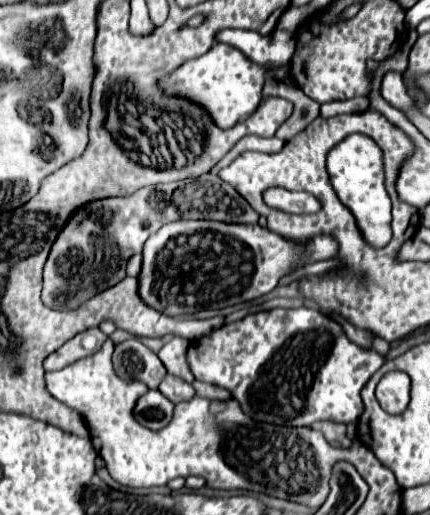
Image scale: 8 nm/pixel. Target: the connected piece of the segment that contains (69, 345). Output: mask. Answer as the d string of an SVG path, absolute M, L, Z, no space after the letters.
M89 328L81 334L77 334L75 338L65 342L61 346L61 350L53 352L45 360L45 370L61 370L85 356L95 354L103 346L103 340L105 340L105 334L99 328Z

